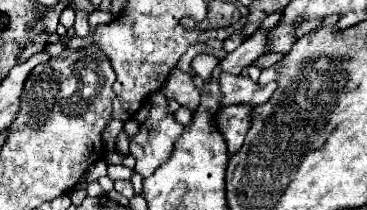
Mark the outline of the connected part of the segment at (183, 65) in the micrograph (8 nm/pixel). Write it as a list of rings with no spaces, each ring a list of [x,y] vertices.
[[[191,45],[187,51],[181,56],[180,60],[177,63],[177,67],[183,71],[188,72],[191,75],[196,75],[196,72],[191,67],[193,58],[202,52],[203,46],[200,45]]]

